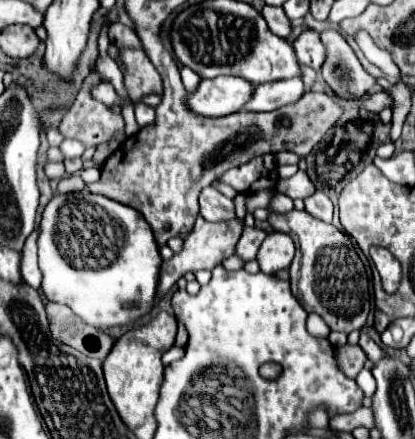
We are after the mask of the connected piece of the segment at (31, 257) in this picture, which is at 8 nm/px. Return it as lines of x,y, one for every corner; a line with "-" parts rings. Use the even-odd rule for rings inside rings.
38,229
26,239
26,245
22,249
22,267
20,267
20,271
22,271
24,283
28,283
30,287
40,291
42,275
40,275
40,269
38,269
38,263
36,263
36,237
38,237

